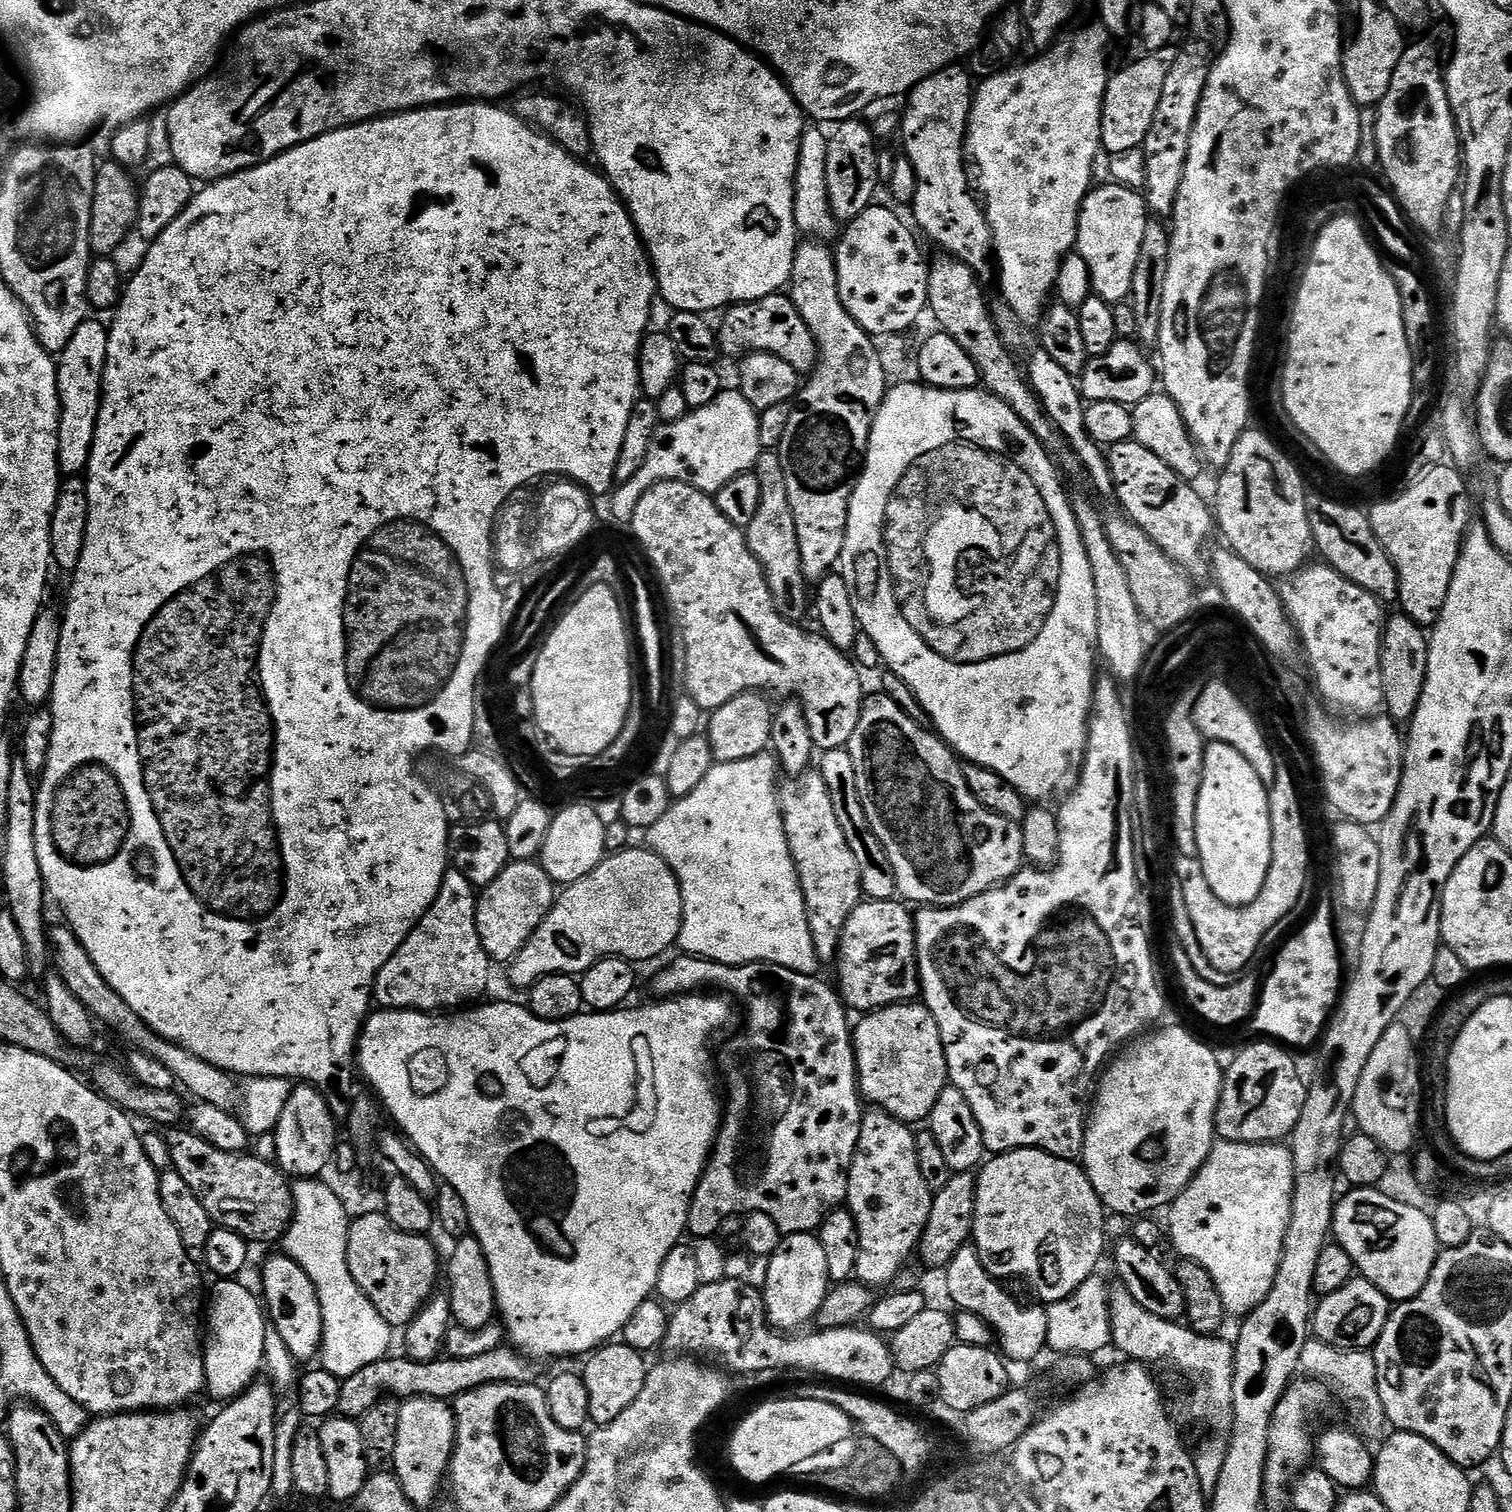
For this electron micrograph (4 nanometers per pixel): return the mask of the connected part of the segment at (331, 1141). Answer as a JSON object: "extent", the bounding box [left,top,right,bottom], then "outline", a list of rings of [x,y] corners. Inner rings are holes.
{"extent":[275,1086,338,1178],"outline":[[[315,1086],[293,1087],[286,1108],[275,1128],[277,1158],[275,1163],[289,1178],[316,1178],[327,1164],[333,1163],[337,1152],[338,1121],[330,1110],[327,1095]]]}

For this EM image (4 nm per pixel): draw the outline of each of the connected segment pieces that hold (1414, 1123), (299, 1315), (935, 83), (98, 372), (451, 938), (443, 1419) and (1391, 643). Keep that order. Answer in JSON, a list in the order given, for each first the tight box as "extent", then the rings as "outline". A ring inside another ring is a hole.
[{"extent":[1352,1023,1422,1154],"outline":[[[1394,1023],[1386,1030],[1386,1034],[1382,1034],[1382,1038],[1378,1038],[1378,1046],[1374,1050],[1374,1054],[1370,1054],[1370,1062],[1366,1062],[1366,1070],[1362,1070],[1362,1082],[1358,1082],[1358,1094],[1354,1094],[1354,1102],[1352,1103],[1352,1113],[1357,1116],[1358,1126],[1363,1135],[1374,1138],[1374,1142],[1379,1144],[1381,1149],[1388,1154],[1408,1154],[1412,1148],[1412,1143],[1416,1140],[1416,1127],[1422,1124],[1422,1060],[1418,1055],[1418,1044],[1410,1038],[1406,1026],[1400,1023]]]},{"extent":[262,1254,324,1362],"outline":[[[277,1254],[264,1264],[264,1292],[262,1300],[266,1305],[266,1316],[278,1328],[278,1333],[286,1342],[296,1362],[315,1361],[320,1354],[320,1344],[324,1341],[322,1326],[322,1306],[318,1302],[318,1290],[310,1282],[310,1274],[298,1266],[289,1256]]]},{"extent":[898,66,994,274],"outline":[[[960,66],[930,74],[907,93],[908,105],[904,108],[904,116],[902,112],[898,132],[901,137],[904,135],[903,155],[914,166],[914,174],[918,178],[918,190],[910,205],[910,211],[916,215],[915,227],[921,233],[924,231],[940,247],[937,249],[941,253],[958,258],[976,273],[984,274],[988,263],[991,265],[994,260],[992,231],[981,201],[970,187],[964,151],[973,95],[974,80],[972,84],[971,78]]]},{"extent":[56,318,109,477],"outline":[[[89,318],[74,330],[74,338],[59,353],[56,385],[60,391],[60,429],[58,430],[58,462],[65,477],[80,476],[90,462],[94,430],[98,426],[100,402],[104,399],[104,367],[108,361],[109,325]]]},{"extent":[374,870,493,1013],"outline":[[[455,870],[444,873],[444,881],[436,901],[430,906],[428,913],[416,923],[415,930],[398,946],[398,950],[382,966],[376,979],[374,1000],[381,1009],[405,1008],[411,1012],[447,1013],[449,1010],[460,1010],[472,1006],[481,999],[480,995],[488,988],[488,979],[492,976],[493,961],[489,960],[482,946],[482,938],[478,938],[478,922],[476,921],[476,901],[478,890],[466,878],[466,874]]]},{"extent":[391,1396,456,1510],"outline":[[[415,1396],[400,1404],[398,1442],[391,1463],[408,1500],[418,1510],[428,1508],[446,1484],[452,1452],[456,1449],[456,1413],[447,1400]]]},{"extent":[1380,614,1428,722],"outline":[[[1403,614],[1389,615],[1384,626],[1384,641],[1380,644],[1382,666],[1383,707],[1387,715],[1397,722],[1411,721],[1426,682],[1428,669],[1428,636],[1421,625]]]}]

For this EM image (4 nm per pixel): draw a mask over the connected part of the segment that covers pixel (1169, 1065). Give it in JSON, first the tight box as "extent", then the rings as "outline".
{"extent":[1082,1028,1225,1218],"outline":[[[1164,1028],[1161,1032],[1157,1030],[1149,1031],[1139,1038],[1133,1039],[1103,1069],[1102,1075],[1098,1080],[1098,1087],[1094,1092],[1094,1103],[1090,1108],[1090,1115],[1086,1120],[1084,1130],[1084,1151],[1082,1153],[1082,1166],[1090,1178],[1091,1185],[1103,1202],[1105,1209],[1113,1215],[1123,1216],[1125,1218],[1138,1218],[1149,1215],[1152,1210],[1162,1206],[1167,1207],[1180,1196],[1180,1192],[1192,1181],[1197,1171],[1206,1162],[1213,1144],[1217,1143],[1216,1134],[1216,1107],[1220,1101],[1220,1091],[1224,1085],[1225,1069],[1220,1068],[1220,1060],[1203,1044],[1200,1040],[1195,1040],[1184,1028]]]}

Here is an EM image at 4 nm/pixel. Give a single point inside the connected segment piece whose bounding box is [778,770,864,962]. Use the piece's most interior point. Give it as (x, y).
(831, 884)

